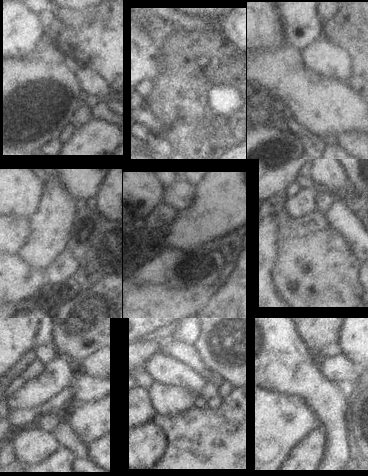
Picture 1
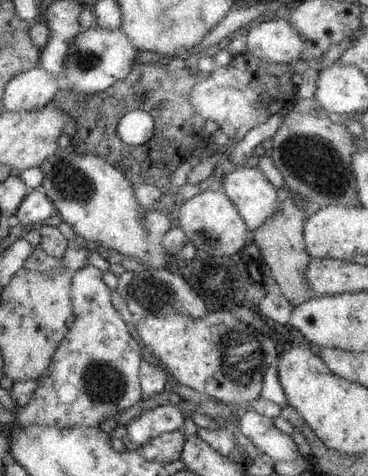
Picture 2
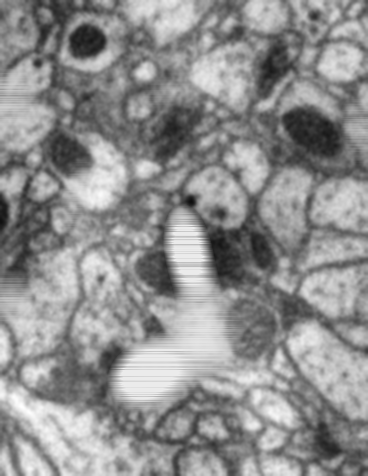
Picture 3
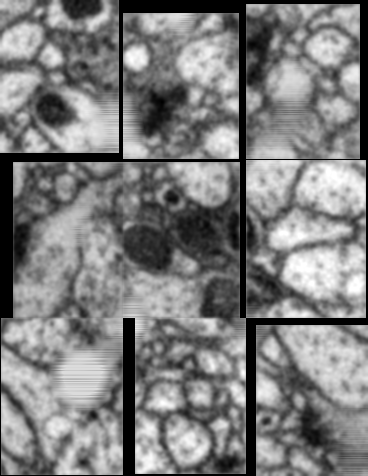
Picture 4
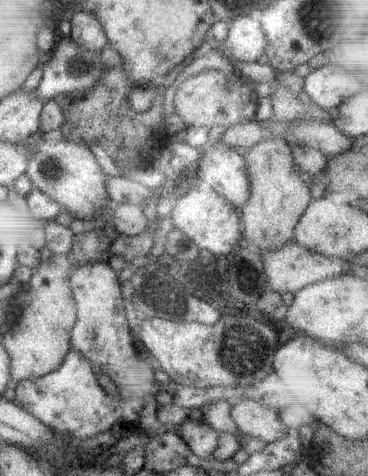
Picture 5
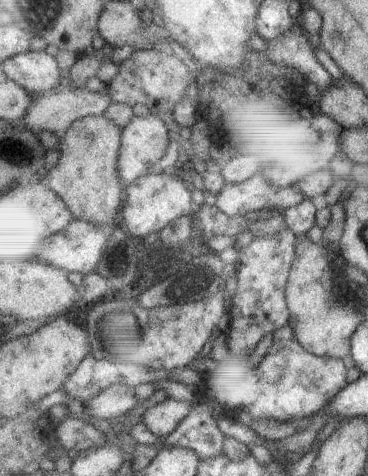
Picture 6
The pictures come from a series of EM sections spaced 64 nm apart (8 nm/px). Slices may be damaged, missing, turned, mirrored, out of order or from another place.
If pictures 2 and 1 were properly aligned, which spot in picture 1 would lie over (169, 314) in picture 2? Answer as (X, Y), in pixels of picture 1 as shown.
(169, 288)

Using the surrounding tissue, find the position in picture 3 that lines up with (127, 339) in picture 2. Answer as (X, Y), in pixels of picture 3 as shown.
(136, 316)

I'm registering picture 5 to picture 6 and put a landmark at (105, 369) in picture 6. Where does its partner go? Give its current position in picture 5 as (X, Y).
(257, 388)

